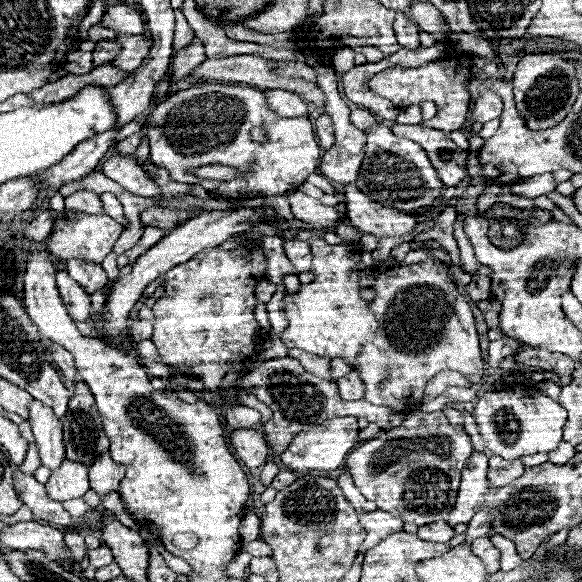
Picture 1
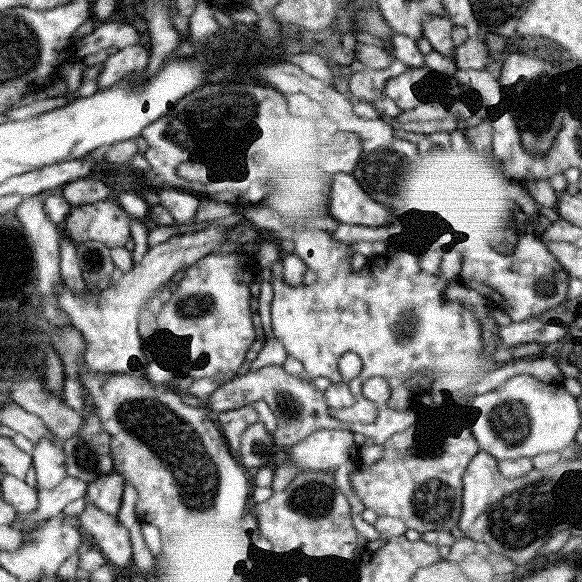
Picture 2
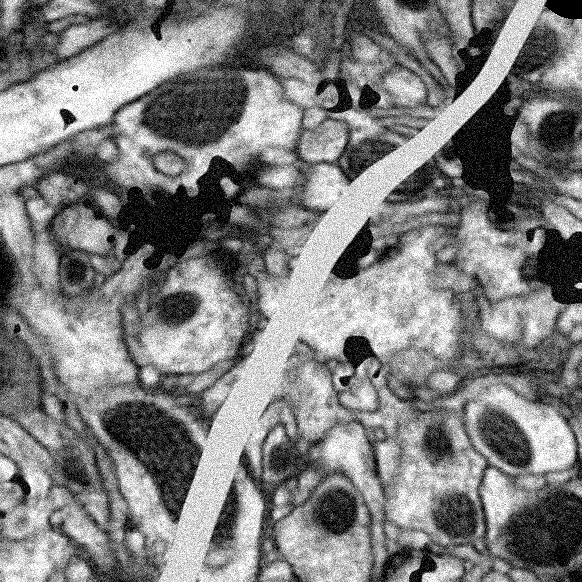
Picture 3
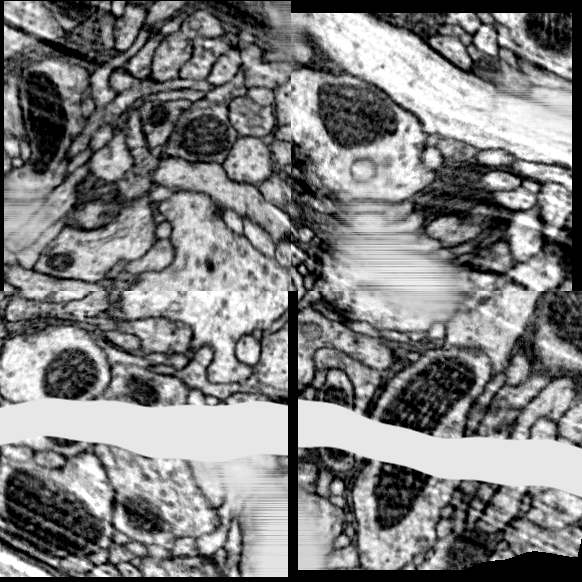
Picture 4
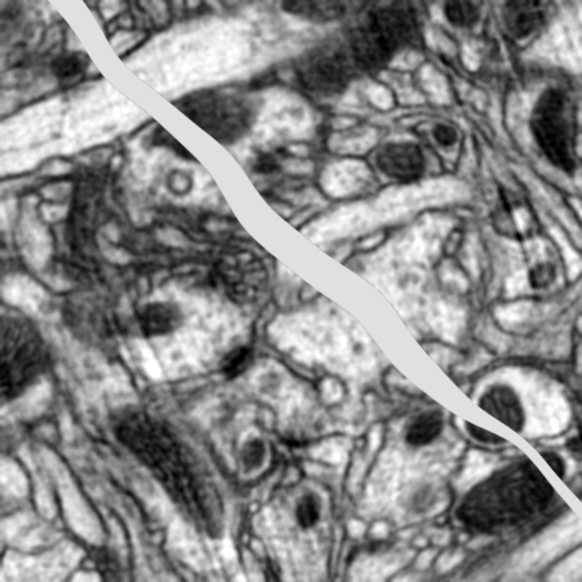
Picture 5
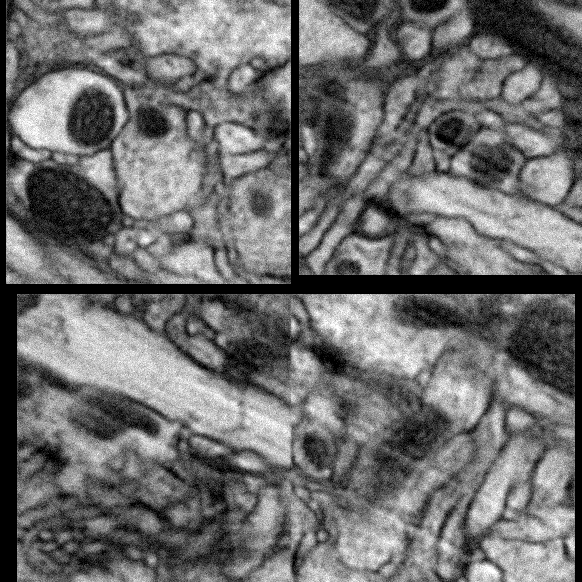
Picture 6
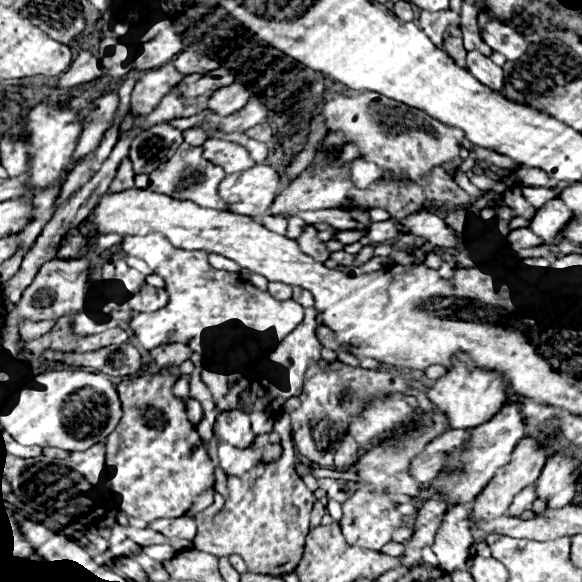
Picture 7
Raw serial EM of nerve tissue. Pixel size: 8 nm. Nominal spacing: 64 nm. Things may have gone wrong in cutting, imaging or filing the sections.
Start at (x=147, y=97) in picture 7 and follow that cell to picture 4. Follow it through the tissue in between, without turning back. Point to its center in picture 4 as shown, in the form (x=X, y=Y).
(x=175, y=51)

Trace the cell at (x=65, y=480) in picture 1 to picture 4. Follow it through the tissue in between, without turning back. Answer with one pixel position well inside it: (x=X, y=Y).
(x=555, y=509)

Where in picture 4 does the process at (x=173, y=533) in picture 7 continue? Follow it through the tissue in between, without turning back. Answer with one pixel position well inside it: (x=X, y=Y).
(x=185, y=547)

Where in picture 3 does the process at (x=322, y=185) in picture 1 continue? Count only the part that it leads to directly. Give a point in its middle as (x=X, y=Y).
(x=270, y=157)

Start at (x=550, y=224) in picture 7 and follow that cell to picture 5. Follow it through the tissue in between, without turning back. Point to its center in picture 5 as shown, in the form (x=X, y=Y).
(x=35, y=246)

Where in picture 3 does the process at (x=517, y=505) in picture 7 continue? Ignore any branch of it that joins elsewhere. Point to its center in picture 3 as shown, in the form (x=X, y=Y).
(x=36, y=481)

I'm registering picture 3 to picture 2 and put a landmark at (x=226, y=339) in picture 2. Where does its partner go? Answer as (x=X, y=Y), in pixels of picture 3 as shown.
(x=220, y=331)

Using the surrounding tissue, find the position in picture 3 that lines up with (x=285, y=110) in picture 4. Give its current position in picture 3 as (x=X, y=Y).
(x=287, y=130)

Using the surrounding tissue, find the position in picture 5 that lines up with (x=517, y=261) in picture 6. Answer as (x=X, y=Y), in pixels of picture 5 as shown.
(x=370, y=251)

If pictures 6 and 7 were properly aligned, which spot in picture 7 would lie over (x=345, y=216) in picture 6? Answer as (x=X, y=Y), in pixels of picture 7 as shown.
(x=46, y=240)

